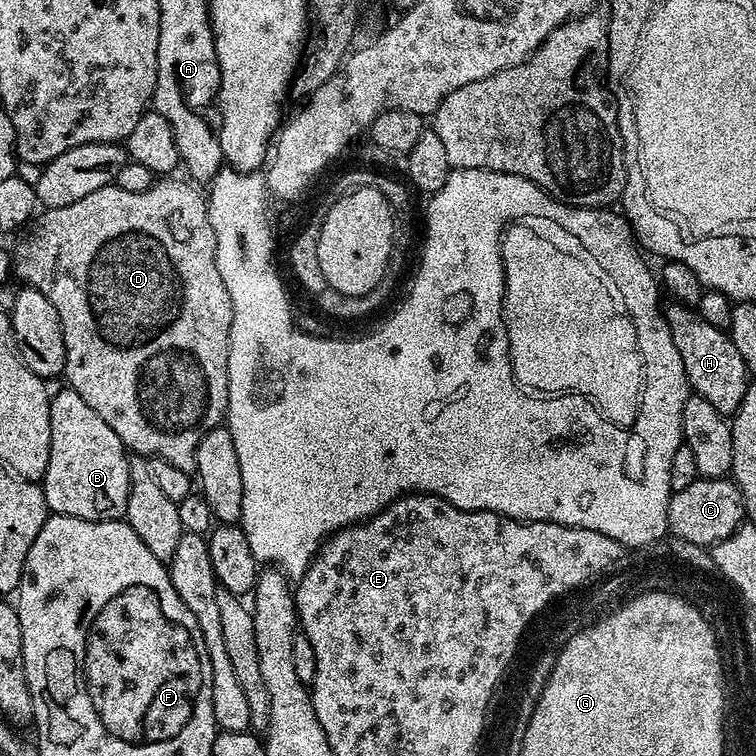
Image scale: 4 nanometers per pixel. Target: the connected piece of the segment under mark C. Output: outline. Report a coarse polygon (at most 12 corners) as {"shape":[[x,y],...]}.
{"shape":[[732,478],[668,499],[673,537],[713,546],[746,517]]}

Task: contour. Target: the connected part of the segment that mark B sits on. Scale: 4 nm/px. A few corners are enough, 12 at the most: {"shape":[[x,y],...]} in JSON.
{"shape":[[67,386],[50,399],[49,513],[121,519],[129,453]]}

